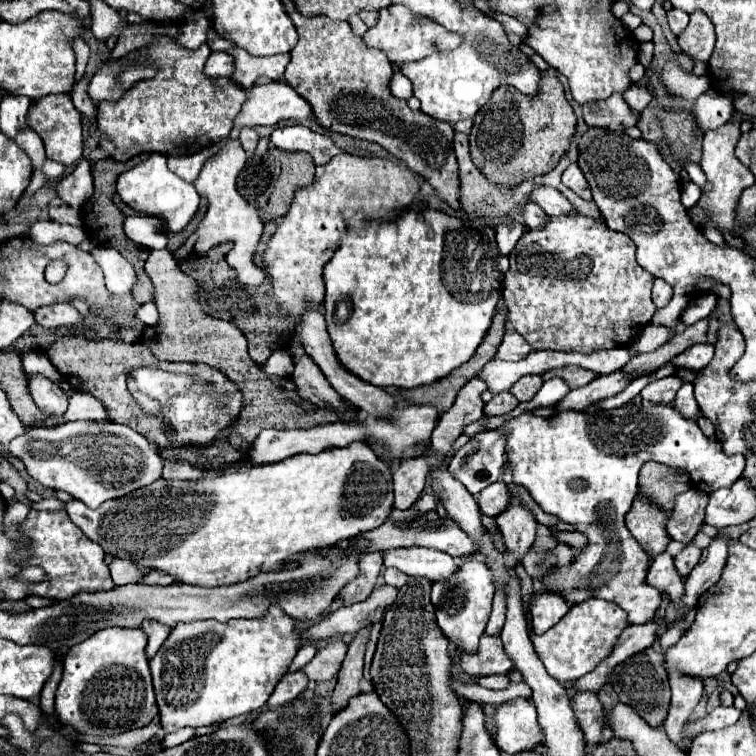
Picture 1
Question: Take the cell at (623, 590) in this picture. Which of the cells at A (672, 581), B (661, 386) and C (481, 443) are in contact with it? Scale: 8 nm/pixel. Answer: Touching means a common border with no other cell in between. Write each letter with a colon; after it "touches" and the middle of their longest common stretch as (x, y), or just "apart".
A: touches (649, 583)
B: touches (657, 403)
C: touches (503, 446)

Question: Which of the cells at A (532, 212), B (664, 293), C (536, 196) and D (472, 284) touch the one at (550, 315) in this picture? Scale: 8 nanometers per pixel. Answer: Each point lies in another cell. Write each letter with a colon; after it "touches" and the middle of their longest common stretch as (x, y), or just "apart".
A: touches (539, 226)
B: touches (651, 296)
C: touches (562, 214)
D: touches (504, 276)

